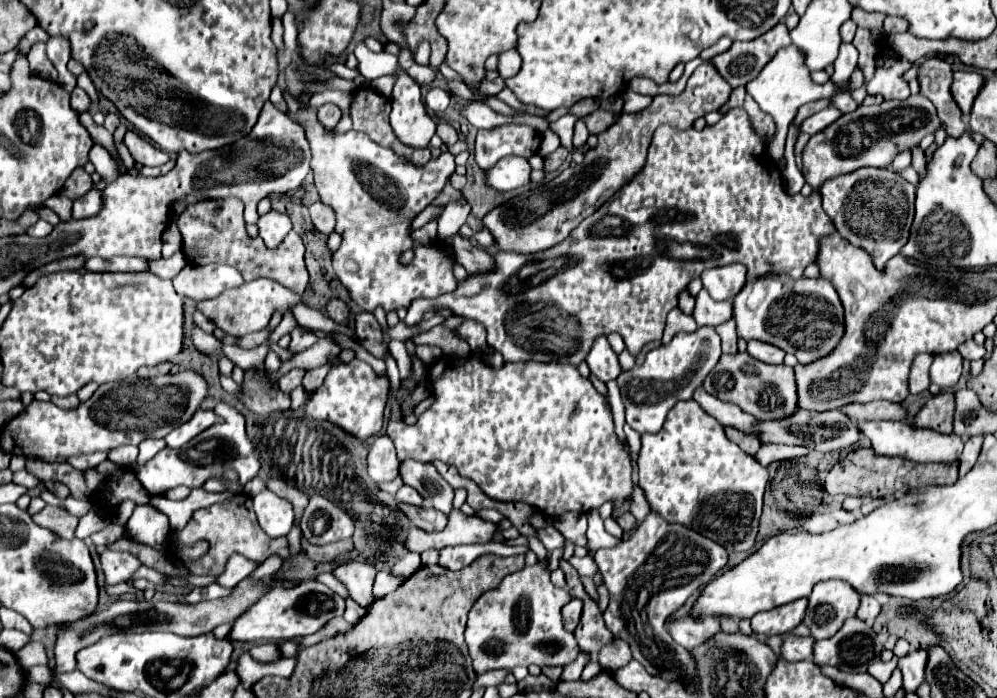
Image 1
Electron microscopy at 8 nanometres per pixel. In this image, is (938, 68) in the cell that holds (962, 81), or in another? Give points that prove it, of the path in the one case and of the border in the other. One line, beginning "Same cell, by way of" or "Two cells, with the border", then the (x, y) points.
Two cells, with the border (954, 72), (951, 94), (959, 105), (962, 117), (966, 121)

